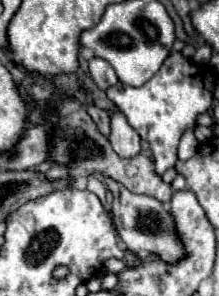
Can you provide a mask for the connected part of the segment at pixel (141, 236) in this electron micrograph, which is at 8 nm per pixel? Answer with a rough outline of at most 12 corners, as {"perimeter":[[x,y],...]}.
{"perimeter":[[106,178],[128,250],[184,256],[170,212]]}

